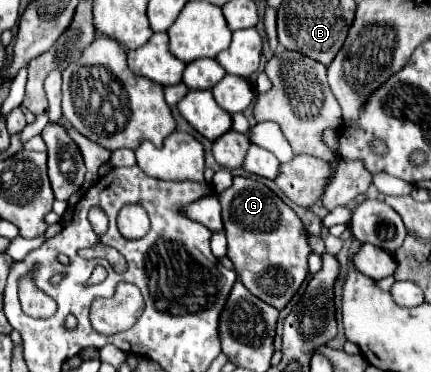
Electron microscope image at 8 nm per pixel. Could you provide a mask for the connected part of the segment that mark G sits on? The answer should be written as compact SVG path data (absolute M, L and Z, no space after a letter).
M234 177L232 187L222 191L218 199L222 203L222 221L228 237L228 257L234 263L240 281L252 295L280 311L294 297L294 293L300 289L302 281L308 275L308 255L312 253L312 249L306 241L302 221L270 187L250 177Z

